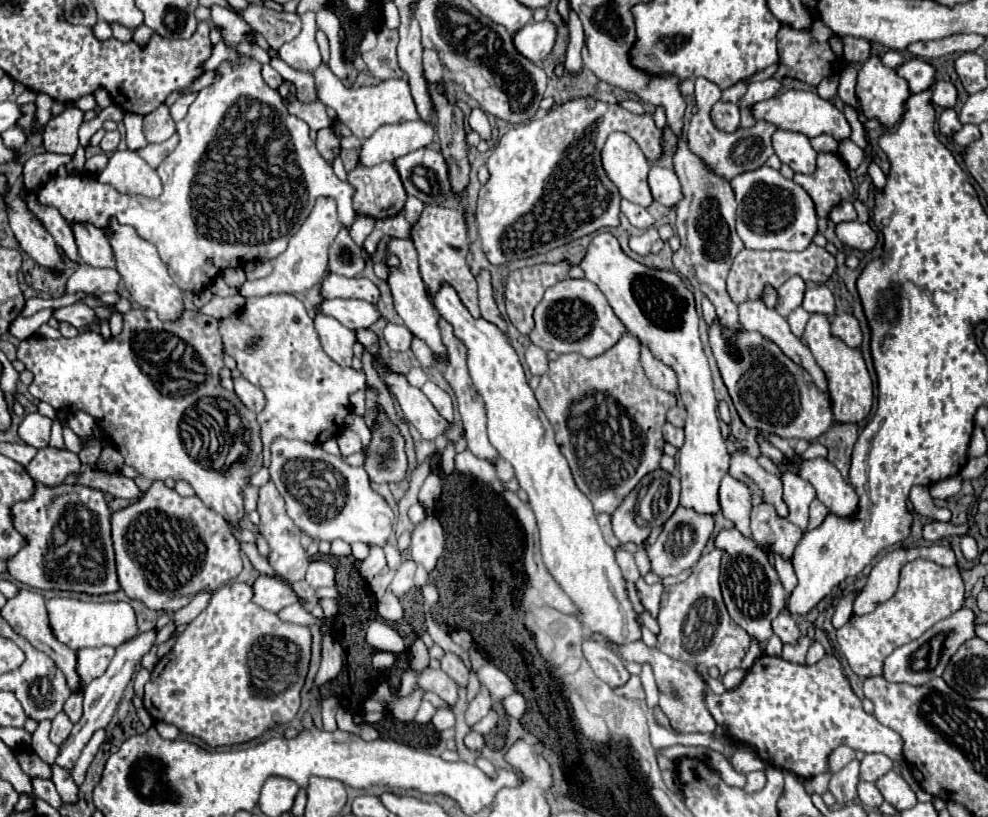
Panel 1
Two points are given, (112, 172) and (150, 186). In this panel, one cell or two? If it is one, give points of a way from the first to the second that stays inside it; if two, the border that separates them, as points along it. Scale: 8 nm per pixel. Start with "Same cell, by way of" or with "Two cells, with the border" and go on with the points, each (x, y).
Same cell, by way of (126, 183)

